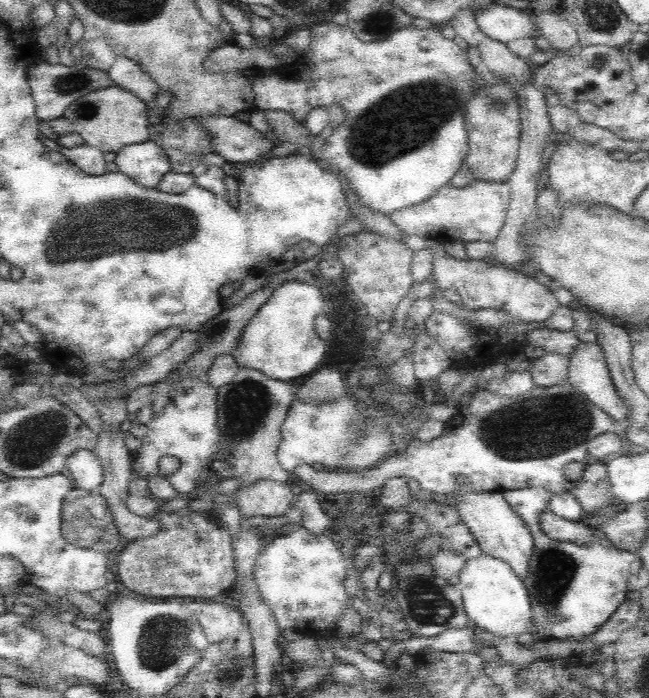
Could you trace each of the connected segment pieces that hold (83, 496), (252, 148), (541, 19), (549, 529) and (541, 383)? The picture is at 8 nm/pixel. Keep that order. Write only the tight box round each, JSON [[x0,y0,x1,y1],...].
[[62,488,120,556],[204,116,274,164],[536,8,578,52],[540,508,602,544],[528,354,570,390]]

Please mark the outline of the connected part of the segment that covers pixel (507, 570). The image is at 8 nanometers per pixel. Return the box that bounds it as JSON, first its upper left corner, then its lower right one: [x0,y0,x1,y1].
[458,554,534,638]

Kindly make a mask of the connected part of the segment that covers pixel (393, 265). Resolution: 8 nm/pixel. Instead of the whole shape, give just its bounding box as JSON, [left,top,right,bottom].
[336,232,414,322]

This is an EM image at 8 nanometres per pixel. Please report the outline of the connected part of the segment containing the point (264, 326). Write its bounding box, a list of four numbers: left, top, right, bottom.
[234,282,326,380]

